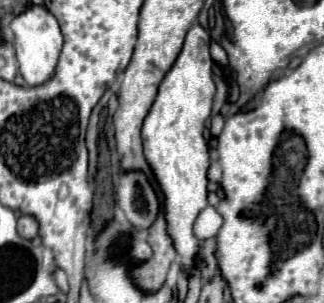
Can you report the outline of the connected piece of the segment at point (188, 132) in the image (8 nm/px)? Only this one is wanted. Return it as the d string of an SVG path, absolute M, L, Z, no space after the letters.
M195 23L183 43L179 57L159 85L157 97L143 121L143 149L145 157L161 185L165 195L165 219L167 231L175 241L179 255L179 267L183 271L193 269L193 257L201 251L197 237L193 235L193 223L207 207L207 167L209 147L203 137L205 121L211 115L211 103L215 95L213 61L209 55L211 35L199 23Z

